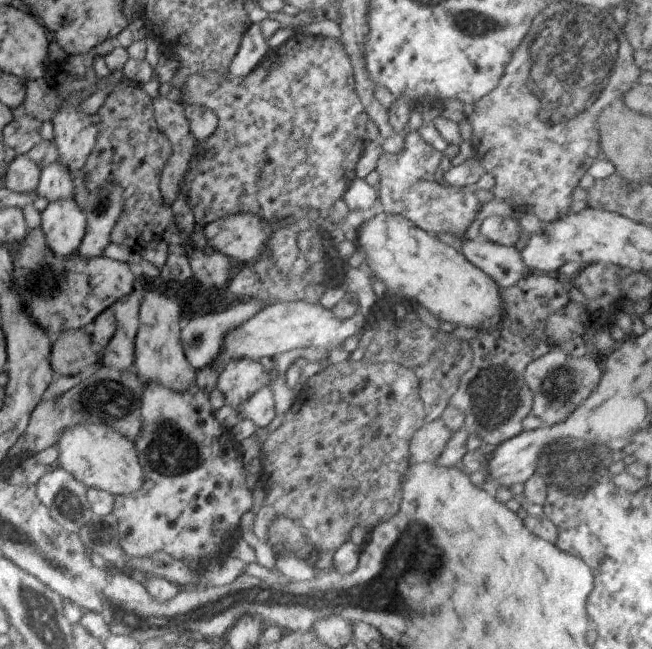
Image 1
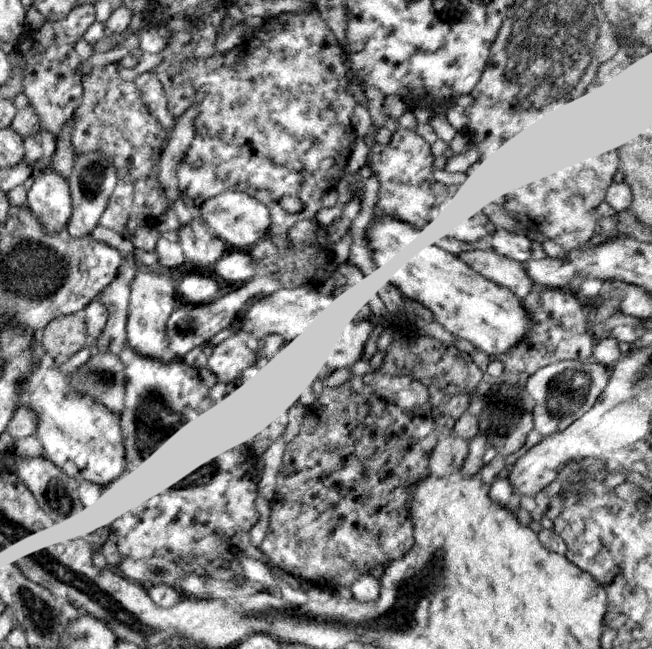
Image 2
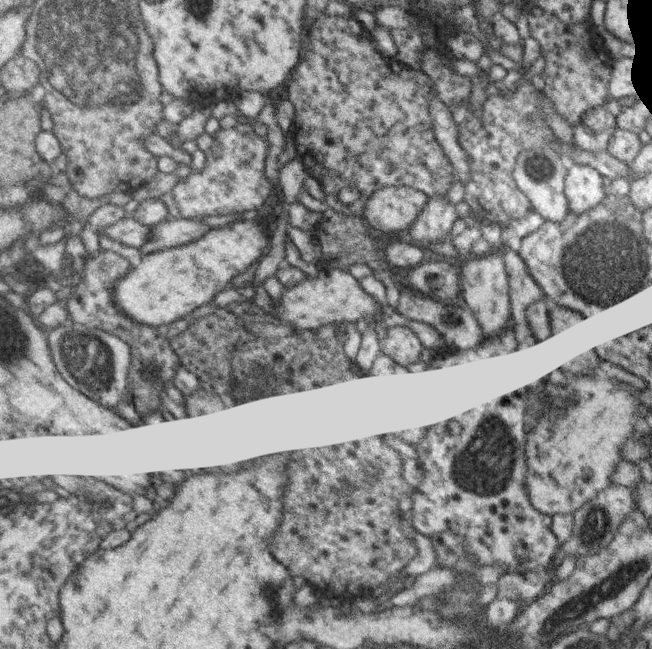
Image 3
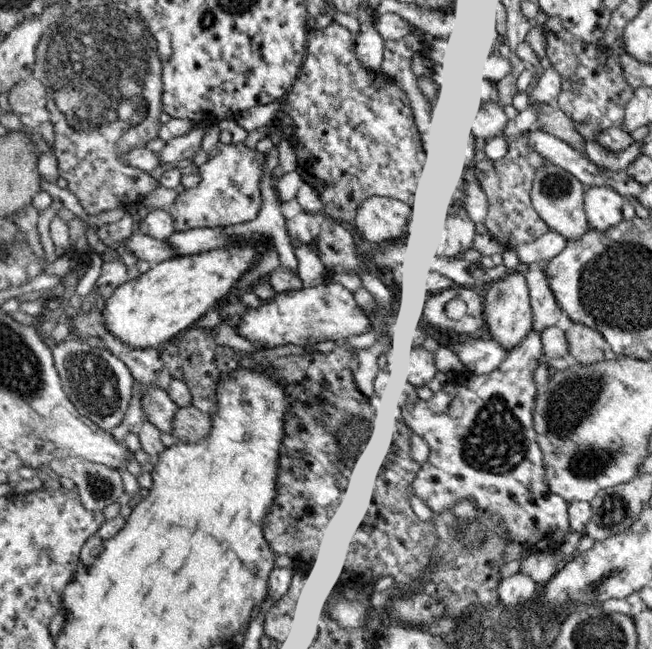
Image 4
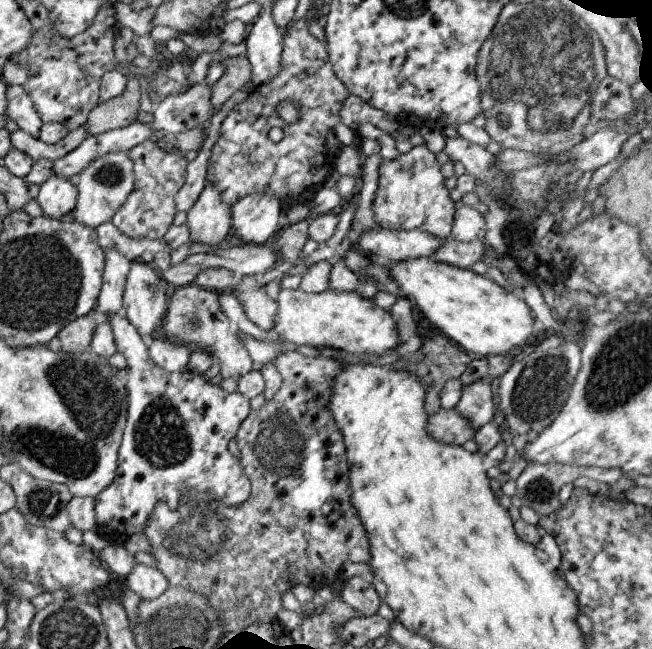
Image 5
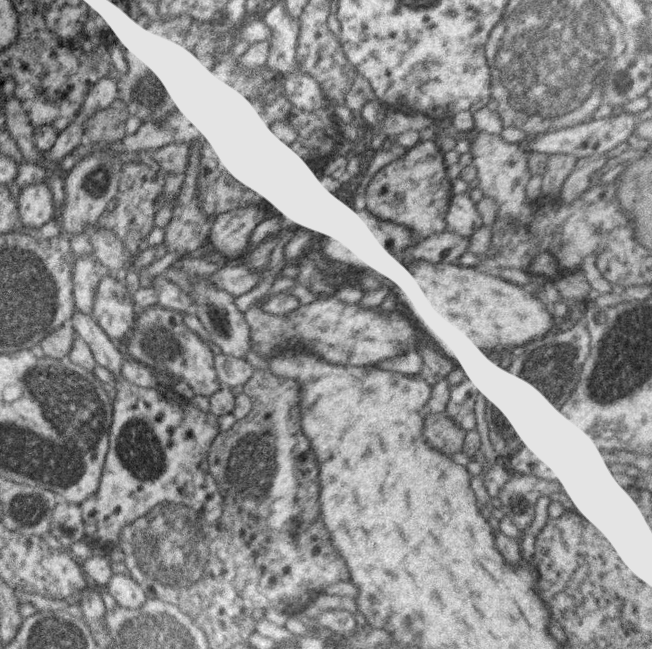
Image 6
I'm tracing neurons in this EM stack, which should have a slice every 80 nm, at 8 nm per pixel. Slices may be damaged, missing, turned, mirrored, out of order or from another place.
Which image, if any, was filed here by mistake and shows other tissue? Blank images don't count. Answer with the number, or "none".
none

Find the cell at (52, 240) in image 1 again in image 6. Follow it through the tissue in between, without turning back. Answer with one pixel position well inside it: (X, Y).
(35, 208)

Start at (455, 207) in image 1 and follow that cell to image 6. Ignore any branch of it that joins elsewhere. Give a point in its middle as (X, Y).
(414, 191)

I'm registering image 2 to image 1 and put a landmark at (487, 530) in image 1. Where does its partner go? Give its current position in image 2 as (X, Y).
(502, 550)

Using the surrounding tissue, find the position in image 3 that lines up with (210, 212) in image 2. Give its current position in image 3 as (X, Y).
(425, 206)

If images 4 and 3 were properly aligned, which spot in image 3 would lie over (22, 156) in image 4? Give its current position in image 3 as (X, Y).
(23, 135)

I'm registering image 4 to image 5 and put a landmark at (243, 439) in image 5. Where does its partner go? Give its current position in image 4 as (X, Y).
(416, 442)

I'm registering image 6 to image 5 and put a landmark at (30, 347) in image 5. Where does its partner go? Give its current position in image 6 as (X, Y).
(19, 358)

